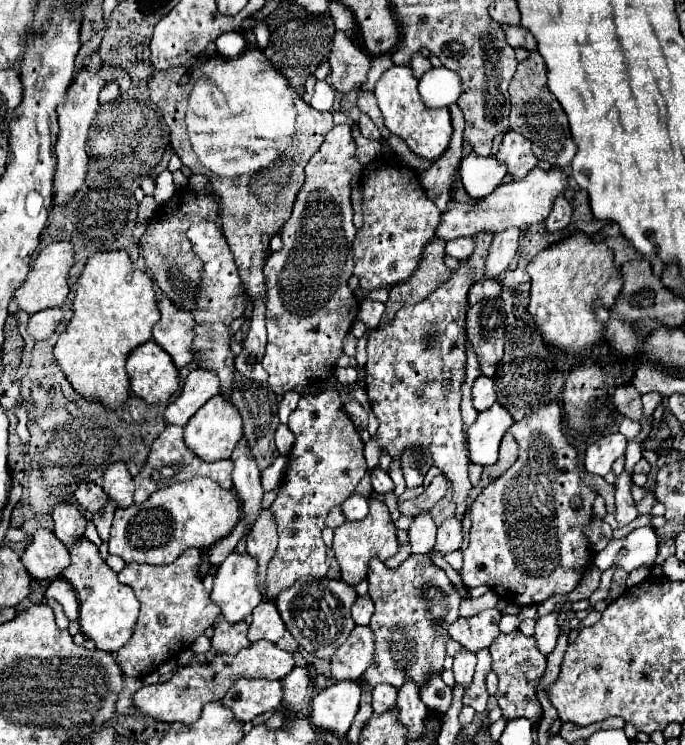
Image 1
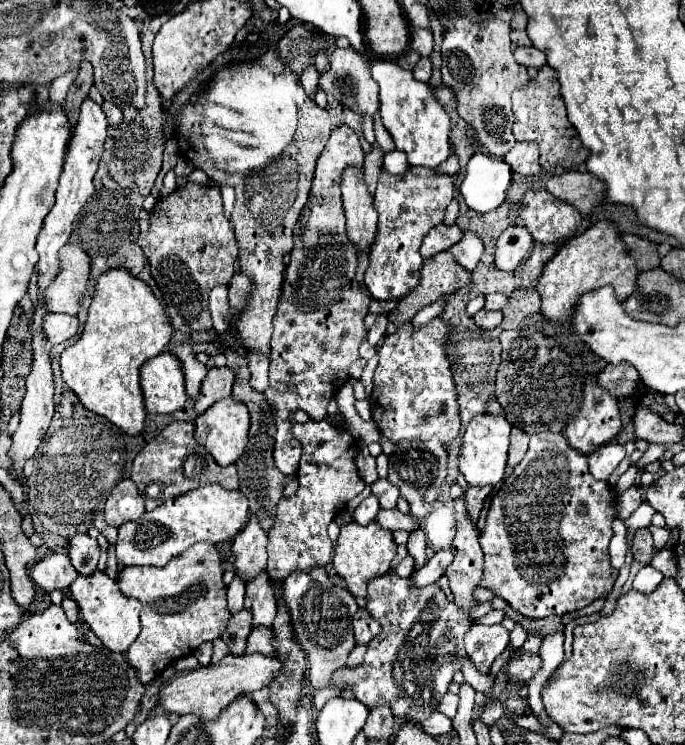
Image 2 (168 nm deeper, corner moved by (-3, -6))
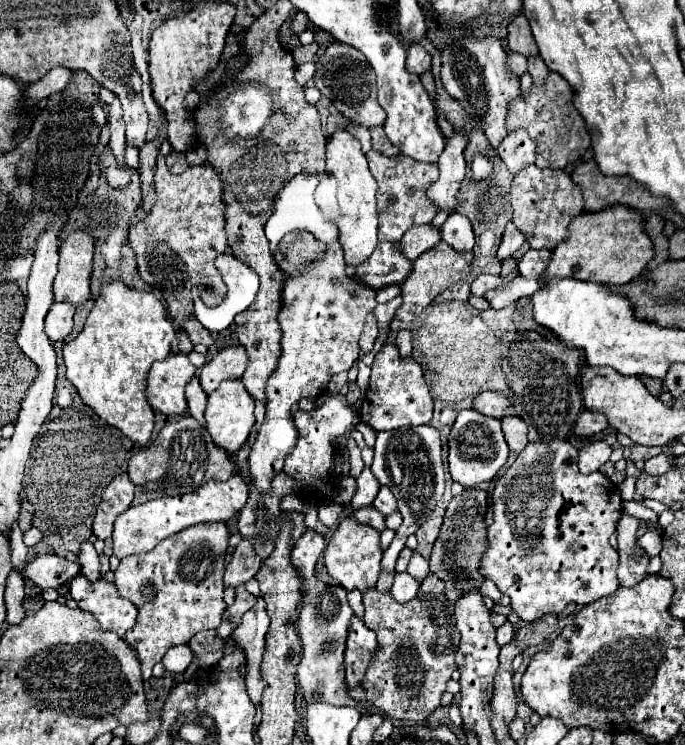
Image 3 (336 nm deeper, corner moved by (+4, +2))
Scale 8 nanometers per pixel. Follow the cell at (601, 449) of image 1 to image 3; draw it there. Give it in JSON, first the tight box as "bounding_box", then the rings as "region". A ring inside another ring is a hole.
{"bounding_box":[578,441,612,475],"region":[[[594,441],[594,443],[586,445],[586,447],[582,447],[580,457],[578,457],[580,473],[588,475],[588,473],[598,471],[610,459],[610,453],[612,453],[612,449],[604,441]]]}

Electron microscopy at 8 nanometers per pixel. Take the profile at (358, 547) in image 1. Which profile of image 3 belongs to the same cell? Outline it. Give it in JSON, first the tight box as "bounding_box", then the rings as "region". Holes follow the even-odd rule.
{"bounding_box":[324,517,382,593],"region":[[[346,517],[340,521],[340,525],[334,529],[326,551],[324,551],[324,565],[328,569],[328,575],[336,579],[346,591],[358,589],[360,593],[372,589],[378,581],[378,567],[382,559],[382,549],[380,549],[380,533],[374,531],[372,527],[366,525],[356,525],[352,517]]]}

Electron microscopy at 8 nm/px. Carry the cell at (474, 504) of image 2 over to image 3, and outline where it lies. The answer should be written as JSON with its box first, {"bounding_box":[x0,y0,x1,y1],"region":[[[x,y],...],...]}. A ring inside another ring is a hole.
{"bounding_box":[430,489,488,605],"region":[[[466,489],[462,495],[454,497],[446,509],[440,535],[430,553],[430,573],[446,583],[444,595],[454,605],[458,597],[470,589],[478,589],[484,581],[480,575],[480,561],[488,547],[484,515],[488,509],[488,493],[480,489]]]}

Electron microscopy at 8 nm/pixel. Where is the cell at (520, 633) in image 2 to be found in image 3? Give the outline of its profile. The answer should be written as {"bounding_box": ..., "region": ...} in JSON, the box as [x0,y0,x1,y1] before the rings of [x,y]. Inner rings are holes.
{"bounding_box":[496,621,514,647],"region":[[[506,621],[506,623],[496,631],[496,643],[502,647],[502,645],[506,645],[506,643],[512,639],[512,635],[514,635],[514,627]]]}

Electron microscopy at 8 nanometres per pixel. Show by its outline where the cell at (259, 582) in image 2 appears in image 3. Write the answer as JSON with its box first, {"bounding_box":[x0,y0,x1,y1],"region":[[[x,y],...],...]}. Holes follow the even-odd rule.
{"bounding_box":[232,597,268,707],"region":[[[258,597],[256,605],[244,613],[242,621],[232,631],[234,645],[238,649],[242,649],[246,655],[244,679],[246,679],[248,697],[254,703],[254,707],[260,705],[262,691],[264,691],[264,683],[260,677],[260,663],[262,663],[262,655],[264,655],[266,631],[268,631],[268,613],[264,607],[264,599]]]}

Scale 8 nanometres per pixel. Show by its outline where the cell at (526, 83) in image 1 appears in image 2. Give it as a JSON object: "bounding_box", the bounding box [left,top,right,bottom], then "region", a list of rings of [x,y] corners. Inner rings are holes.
{"bounding_box":[513,65,587,171],"region":[[[543,65],[535,79],[531,79],[525,87],[519,87],[513,91],[513,135],[517,141],[535,141],[539,145],[541,155],[541,167],[543,171],[549,171],[555,165],[569,169],[577,169],[587,159],[587,149],[581,145],[579,135],[575,127],[569,123],[563,99],[559,95],[559,83],[557,73]]]}

